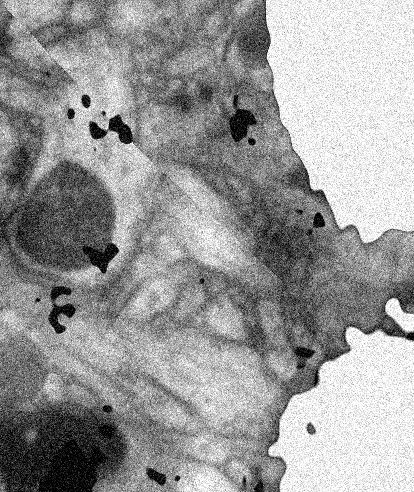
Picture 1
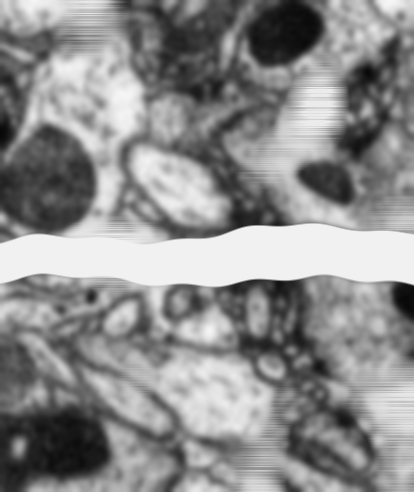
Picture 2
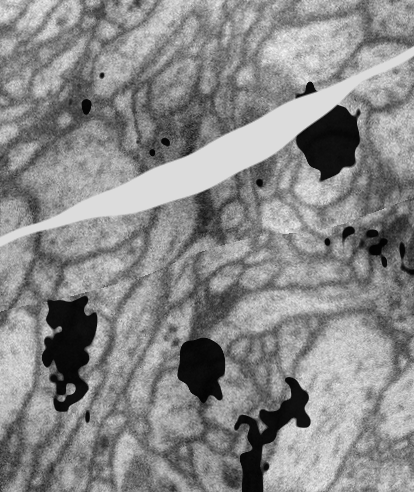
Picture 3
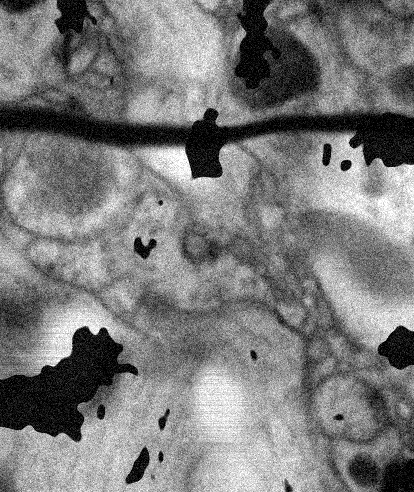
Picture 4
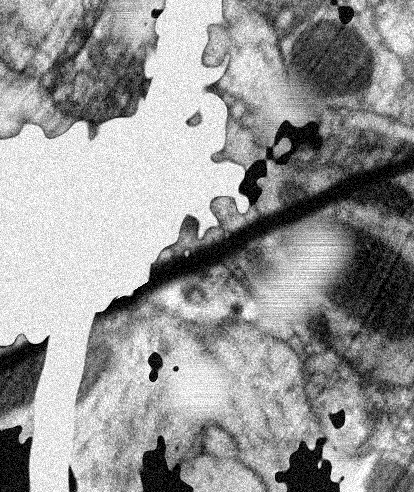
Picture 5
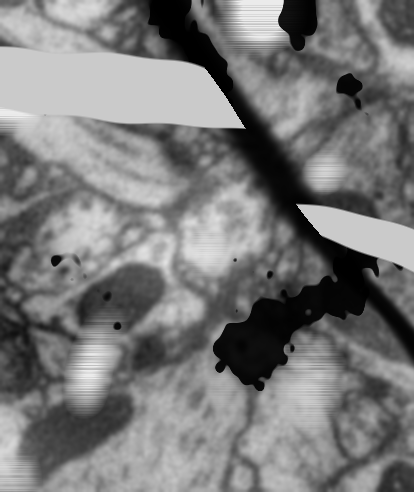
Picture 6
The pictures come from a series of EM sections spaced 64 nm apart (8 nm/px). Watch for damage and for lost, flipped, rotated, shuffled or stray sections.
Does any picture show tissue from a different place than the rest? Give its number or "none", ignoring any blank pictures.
3

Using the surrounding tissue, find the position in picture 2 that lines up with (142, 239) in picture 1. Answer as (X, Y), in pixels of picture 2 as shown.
(125, 205)

